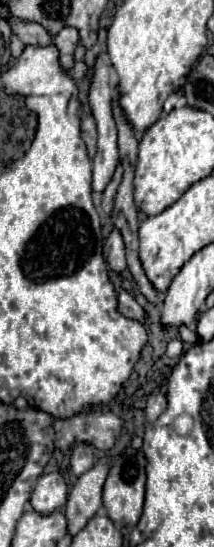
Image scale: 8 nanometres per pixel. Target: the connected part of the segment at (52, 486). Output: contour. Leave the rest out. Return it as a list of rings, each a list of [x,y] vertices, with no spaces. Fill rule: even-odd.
[[[58,472],[44,474],[36,482],[36,488],[30,496],[30,504],[38,514],[46,516],[66,504],[66,494],[68,494],[66,482]]]

